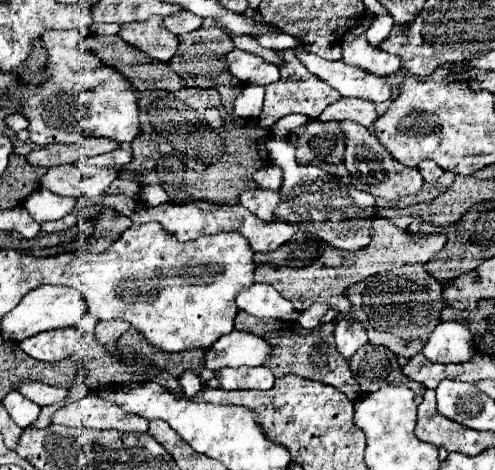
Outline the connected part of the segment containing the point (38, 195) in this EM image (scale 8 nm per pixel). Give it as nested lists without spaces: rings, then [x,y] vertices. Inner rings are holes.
[[[37,189],[33,195],[29,195],[29,203],[23,203],[25,209],[29,209],[29,215],[37,221],[37,223],[45,223],[45,221],[55,221],[65,217],[67,213],[73,211],[73,207],[77,205],[77,201],[73,197],[61,197],[51,193],[49,189]]]

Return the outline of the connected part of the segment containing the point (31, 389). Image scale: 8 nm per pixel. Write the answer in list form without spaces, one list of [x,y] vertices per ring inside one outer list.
[[[23,381],[21,385],[17,385],[17,391],[19,391],[23,397],[35,401],[39,407],[59,403],[59,401],[63,401],[63,397],[67,397],[67,389],[49,387],[49,385],[39,383],[39,381]]]

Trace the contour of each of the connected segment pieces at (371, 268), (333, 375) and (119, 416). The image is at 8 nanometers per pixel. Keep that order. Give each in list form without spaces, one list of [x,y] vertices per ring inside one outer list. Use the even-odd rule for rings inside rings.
[[[375,217],[375,219],[371,219],[371,223],[373,223],[373,241],[371,241],[371,245],[367,249],[347,253],[347,251],[341,251],[341,249],[327,247],[325,253],[313,265],[301,267],[301,269],[259,265],[259,267],[255,267],[253,281],[273,285],[281,293],[281,297],[285,297],[285,299],[289,299],[293,303],[295,311],[303,311],[311,303],[325,303],[329,309],[347,311],[349,301],[345,299],[343,291],[349,285],[353,285],[357,281],[363,281],[363,279],[371,277],[371,275],[377,275],[381,271],[397,269],[397,267],[403,267],[403,265],[427,263],[433,255],[437,255],[443,249],[445,241],[447,241],[445,235],[439,235],[439,233],[411,235],[411,233],[395,227],[391,219]]]
[[[237,313],[235,317],[235,327],[237,329],[245,329],[251,331],[255,335],[259,335],[261,339],[265,339],[273,353],[269,357],[269,361],[265,363],[275,377],[285,377],[285,375],[299,375],[303,379],[311,379],[311,381],[321,381],[325,385],[331,385],[335,389],[339,389],[341,393],[345,393],[351,401],[357,401],[357,397],[361,395],[357,381],[351,375],[351,369],[347,365],[347,361],[337,353],[335,349],[335,337],[333,337],[333,323],[325,323],[319,325],[315,329],[303,329],[299,323],[287,323],[283,325],[281,321],[275,321],[275,331],[271,329],[273,325],[255,317],[249,317],[247,313]]]
[[[92,393],[73,404],[75,405],[61,408],[57,413],[53,413],[51,423],[67,427],[115,429],[115,431],[135,431],[135,433],[147,433],[149,429],[147,419],[123,413],[121,407],[111,405],[109,401]]]

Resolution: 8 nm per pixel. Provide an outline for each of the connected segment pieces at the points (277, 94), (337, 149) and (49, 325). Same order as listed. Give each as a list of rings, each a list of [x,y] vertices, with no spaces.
[[[291,49],[279,51],[279,53],[281,53],[281,61],[283,61],[281,79],[267,87],[265,105],[257,117],[257,125],[265,127],[265,129],[271,129],[275,121],[279,121],[281,117],[285,117],[289,113],[301,113],[307,117],[317,117],[319,111],[323,111],[327,105],[331,105],[339,99],[339,93],[333,87],[325,85],[319,77],[315,77],[315,75],[307,73],[307,69],[303,69],[303,63],[295,57],[295,53]]]
[[[311,119],[307,125],[297,127],[287,135],[287,139],[297,149],[297,163],[307,165],[339,165],[343,161],[343,135],[337,121],[323,123],[319,119]]]
[[[41,285],[33,291],[29,291],[21,303],[9,311],[1,323],[3,341],[23,341],[27,337],[33,337],[43,331],[51,329],[65,329],[77,325],[87,315],[87,303],[73,287],[61,287],[61,285]]]

